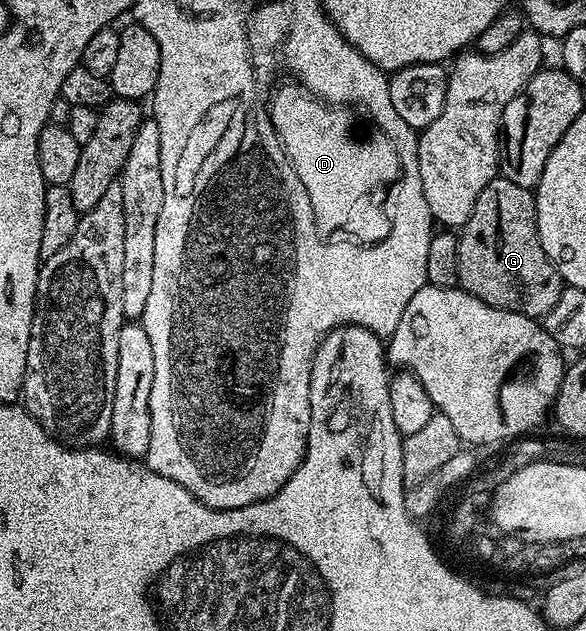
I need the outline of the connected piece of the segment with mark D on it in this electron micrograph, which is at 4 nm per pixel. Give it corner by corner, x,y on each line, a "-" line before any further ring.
299,83
282,86
281,89
273,95
272,106
267,106
266,112
276,132
276,138
280,140
280,146
284,148
284,154
290,159
294,175
298,175
298,179
302,179
302,187
306,187
306,195
310,195
310,207
314,215
314,223
321,234
349,233
350,236
357,237
357,239
360,240
357,242
360,243
375,243
386,239
386,235
392,226
390,216
390,190
400,177
400,156
398,155
398,151
394,151
394,143
390,143
388,136
371,123
365,123
365,125
363,125
363,123
352,114
355,112
353,112
351,108
337,107
329,105
319,99
314,99
312,94

